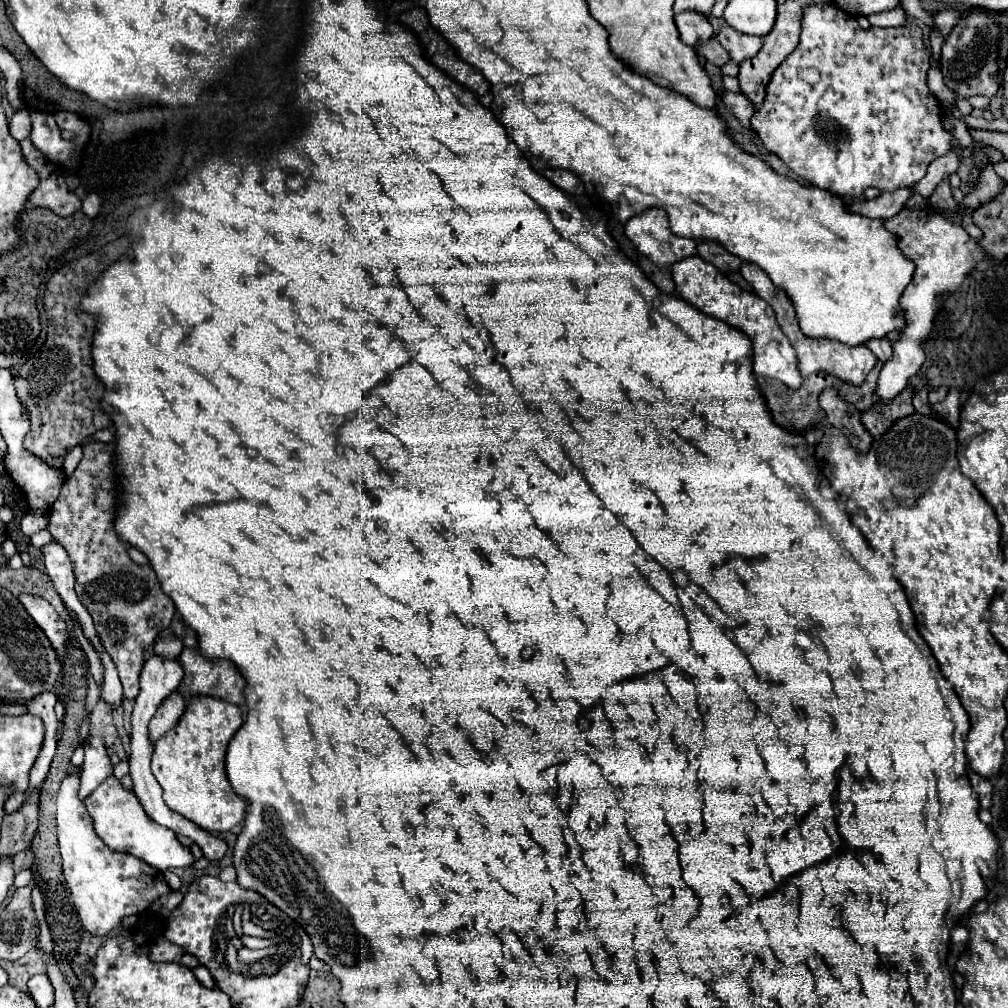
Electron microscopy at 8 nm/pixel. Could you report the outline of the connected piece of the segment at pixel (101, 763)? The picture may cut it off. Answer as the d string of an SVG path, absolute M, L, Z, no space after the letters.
M90 736L84 744L86 760L82 770L82 784L80 784L80 798L84 800L88 794L92 794L106 778L112 776L112 764L106 752L106 746L100 738Z

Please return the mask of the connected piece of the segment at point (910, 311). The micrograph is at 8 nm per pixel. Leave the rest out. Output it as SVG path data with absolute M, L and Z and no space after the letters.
M904 208L896 216L886 220L886 228L894 234L898 234L900 250L914 260L916 272L912 282L908 284L904 296L902 296L902 308L906 312L906 328L900 332L900 340L894 344L892 358L884 364L878 376L876 384L876 396L880 402L888 402L896 398L906 386L912 376L918 374L922 368L926 356L922 350L922 344L928 340L928 334L932 330L932 320L940 306L940 296L948 300L948 296L962 284L964 276L980 264L980 260L986 260L984 248L968 236L968 232L956 224L950 222L944 216L928 216L926 210L918 208Z

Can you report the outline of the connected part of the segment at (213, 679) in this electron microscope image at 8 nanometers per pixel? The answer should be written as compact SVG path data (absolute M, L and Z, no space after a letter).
M184 648L178 656L184 666L180 694L214 696L232 704L244 704L246 680L240 670L224 658L206 658L198 648Z

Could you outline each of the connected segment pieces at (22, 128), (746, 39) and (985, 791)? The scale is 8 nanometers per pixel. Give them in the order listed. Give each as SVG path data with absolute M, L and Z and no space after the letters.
M18 110L10 120L10 134L20 142L20 140L30 136L30 128L32 128L32 124L30 124L28 112L26 110Z
M722 28L716 36L716 40L728 50L730 58L734 62L742 62L746 58L752 58L756 56L756 52L760 52L762 48L762 40L758 36L748 36L748 34L742 34L742 32L736 32L734 28Z
M970 772L968 774L968 778L970 778L970 782L972 782L972 788L974 788L974 792L978 794L978 798L986 798L986 796L990 796L992 794L992 784L990 784L990 780L986 780L986 778L982 778L982 776L978 776L978 774L974 774L974 772Z

